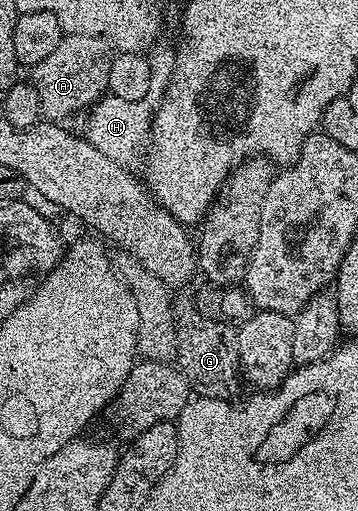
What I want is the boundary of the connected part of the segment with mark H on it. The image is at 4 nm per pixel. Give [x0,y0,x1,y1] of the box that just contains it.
[85,42,176,161]

